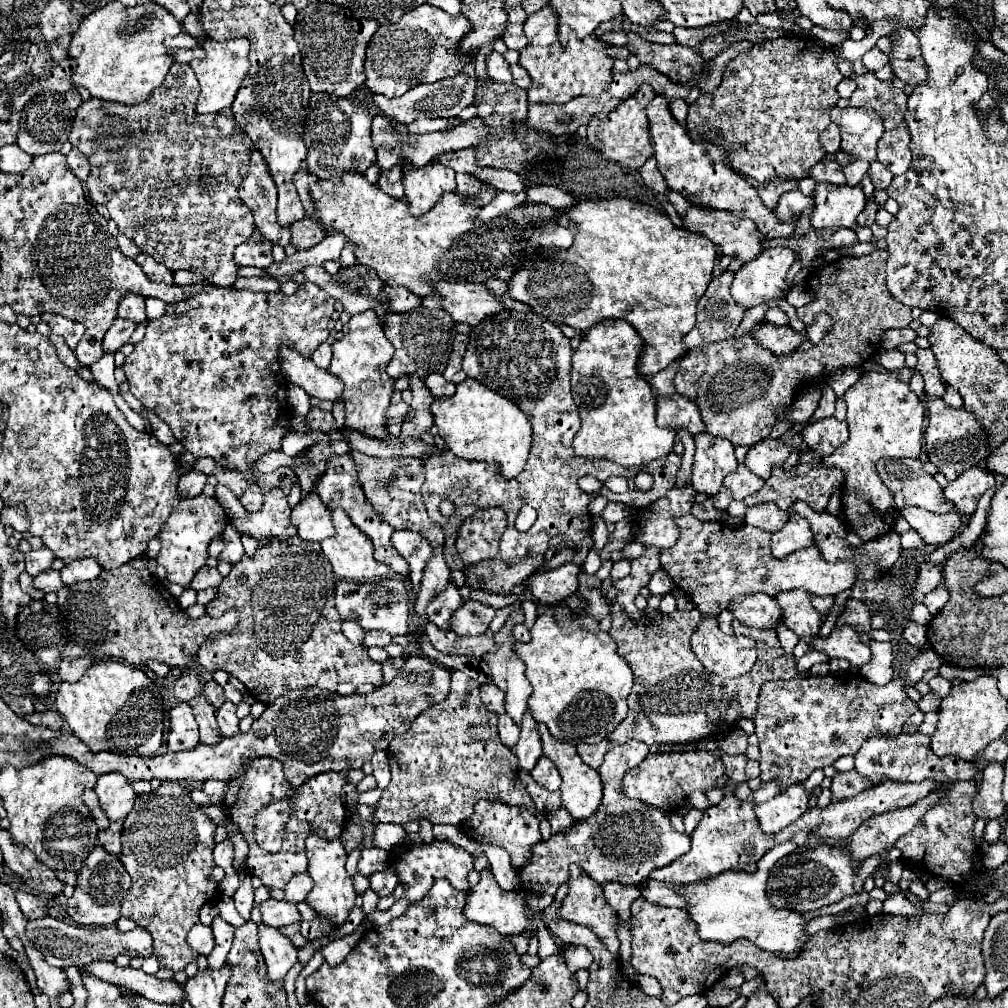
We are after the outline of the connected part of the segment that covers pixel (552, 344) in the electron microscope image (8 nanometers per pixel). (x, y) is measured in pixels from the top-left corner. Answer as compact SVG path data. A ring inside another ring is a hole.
M502 311L498 315L492 315L484 319L484 323L478 323L468 341L468 349L464 355L464 373L480 383L484 383L490 389L496 389L496 393L508 397L510 401L516 401L518 407L528 413L534 435L532 435L532 449L526 461L524 471L514 479L504 479L494 463L484 461L466 461L456 455L452 455L448 449L442 455L432 455L424 461L426 469L426 481L422 485L422 501L424 507L434 523L438 523L444 529L444 559L450 569L464 569L462 559L458 559L454 541L458 535L460 525L464 519L474 515L480 509L488 507L500 507L508 515L508 529L504 531L500 539L500 553L486 563L478 563L468 569L468 585L474 589L490 589L492 593L508 595L514 585L524 583L528 575L532 575L540 565L542 559L550 547L550 539L556 535L568 535L568 539L576 545L578 551L574 561L582 567L590 547L592 547L592 515L584 513L588 511L588 503L598 497L606 495L610 501L620 501L628 507L646 507L660 499L674 483L676 473L680 469L680 457L676 453L670 453L662 459L654 459L648 463L648 467L620 467L614 461L608 459L590 459L580 457L572 449L572 437L580 429L580 415L578 407L572 401L570 393L570 371L572 371L572 347L570 339L560 333L560 329L544 319L542 315L524 315L518 311ZM638 471L648 471L654 477L654 485L650 491L642 493L634 487L634 477ZM584 475L592 475L598 481L604 481L612 475L622 475L628 479L630 491L624 495L614 495L608 489L600 489L598 493L584 493L578 487L578 479ZM450 499L456 503L456 513L450 519L444 519L438 511L438 505ZM530 505L536 509L538 519L536 523L526 531L520 533L514 527L514 519L518 511ZM480 577L484 577L484 585L478 585Z

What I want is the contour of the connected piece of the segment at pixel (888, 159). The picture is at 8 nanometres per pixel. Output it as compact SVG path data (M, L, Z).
M840 59L840 71L844 73L844 77L850 77L856 81L856 91L850 97L850 105L852 107L868 107L880 113L882 121L884 121L884 135L878 141L878 161L882 165L886 165L894 175L904 173L910 167L910 159L912 159L912 151L910 151L910 133L908 133L908 125L904 123L904 113L906 113L906 93L902 89L896 89L892 85L892 81L880 81L874 73L866 73L866 75L854 75L852 73L852 65L848 61Z

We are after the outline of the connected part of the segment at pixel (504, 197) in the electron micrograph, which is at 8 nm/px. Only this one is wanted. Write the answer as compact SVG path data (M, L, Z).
M526 187L526 189L522 189L520 193L500 191L492 203L488 203L488 205L484 205L484 207L480 209L480 219L490 221L492 217L502 215L502 213L508 213L510 209L514 209L514 207L522 205L522 203L526 201L526 191L528 191L528 187Z

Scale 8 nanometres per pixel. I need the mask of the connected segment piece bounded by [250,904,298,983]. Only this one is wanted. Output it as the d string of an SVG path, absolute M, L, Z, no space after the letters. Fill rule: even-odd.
M260 904L253 907L250 919L260 925L260 951L266 961L266 973L272 983L278 983L286 977L286 973L298 963L296 947L274 927L262 923Z

